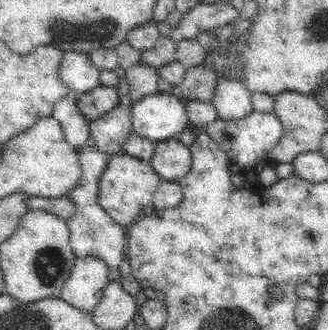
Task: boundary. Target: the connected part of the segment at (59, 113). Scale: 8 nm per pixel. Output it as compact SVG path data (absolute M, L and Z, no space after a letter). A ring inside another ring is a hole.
M69 91L54 104L53 116L60 122L66 141L69 141L72 146L80 148L85 145L86 139L91 133L89 128L91 121L84 114L80 114L78 97L79 94Z

